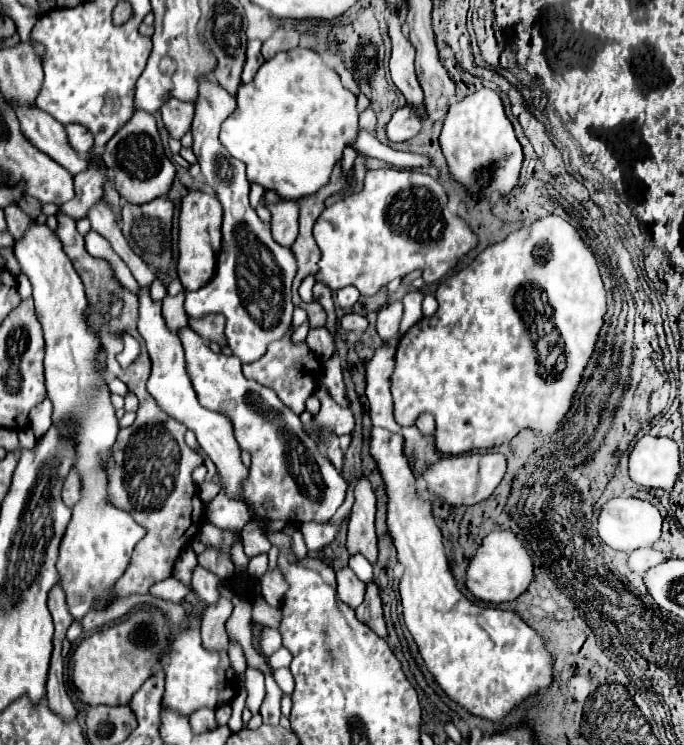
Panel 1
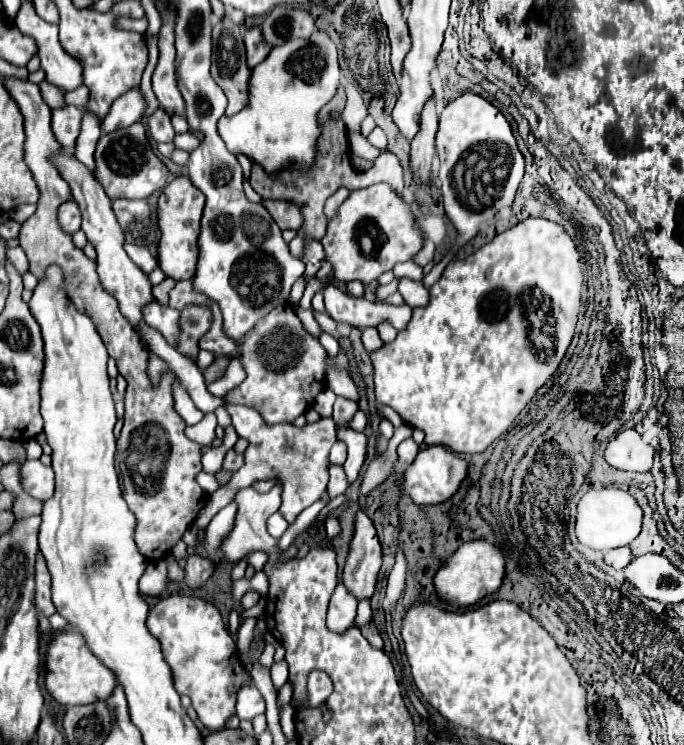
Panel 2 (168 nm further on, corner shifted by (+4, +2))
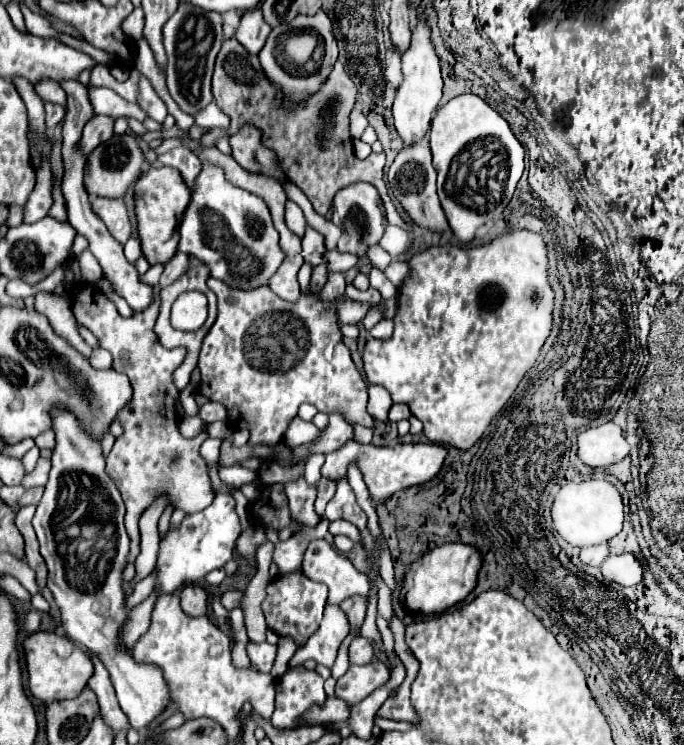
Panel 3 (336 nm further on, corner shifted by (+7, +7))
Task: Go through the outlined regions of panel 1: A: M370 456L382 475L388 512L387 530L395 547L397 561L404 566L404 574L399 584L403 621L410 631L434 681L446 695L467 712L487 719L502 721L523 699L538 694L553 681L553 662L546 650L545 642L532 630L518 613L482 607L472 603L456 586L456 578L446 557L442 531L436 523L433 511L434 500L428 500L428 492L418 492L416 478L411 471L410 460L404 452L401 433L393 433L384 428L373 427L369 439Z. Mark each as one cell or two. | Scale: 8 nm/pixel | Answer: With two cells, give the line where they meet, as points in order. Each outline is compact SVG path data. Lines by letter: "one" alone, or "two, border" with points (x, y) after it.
A: one

